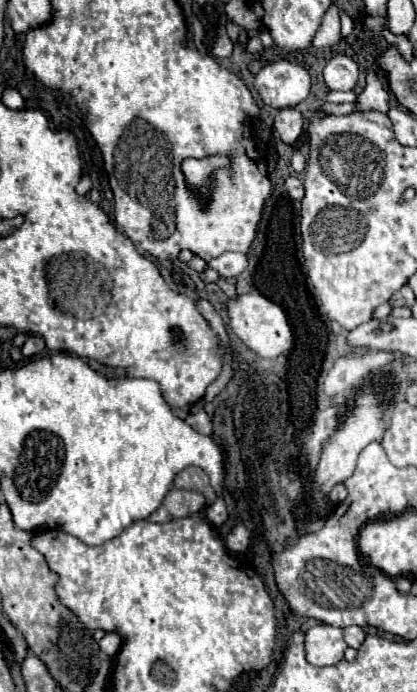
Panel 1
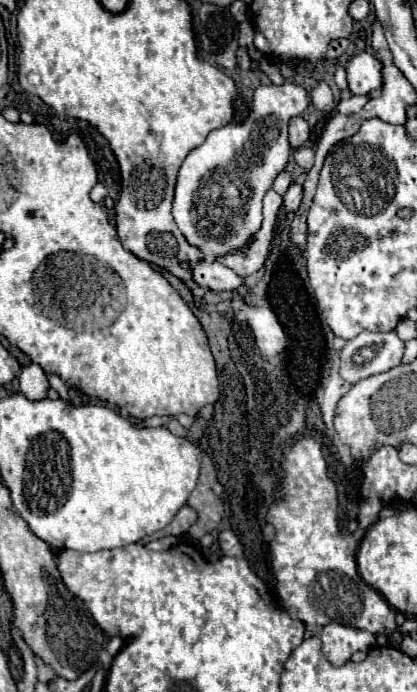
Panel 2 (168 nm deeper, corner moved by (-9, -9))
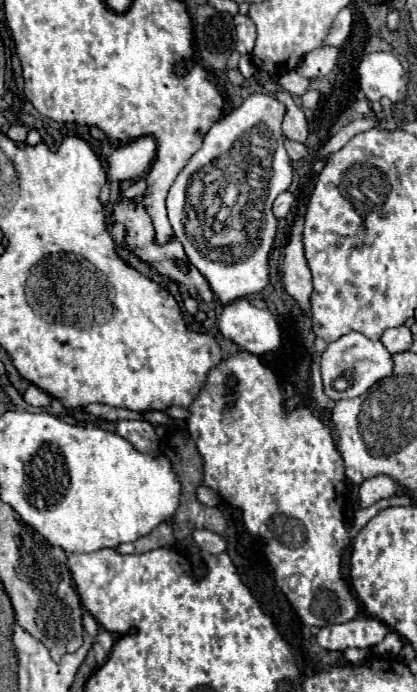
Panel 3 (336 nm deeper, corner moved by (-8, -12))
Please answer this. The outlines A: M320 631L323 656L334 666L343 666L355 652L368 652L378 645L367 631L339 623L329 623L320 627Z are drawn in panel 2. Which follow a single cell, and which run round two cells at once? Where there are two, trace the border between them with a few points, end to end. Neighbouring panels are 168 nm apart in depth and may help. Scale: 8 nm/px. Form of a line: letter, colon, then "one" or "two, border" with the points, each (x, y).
A: one

